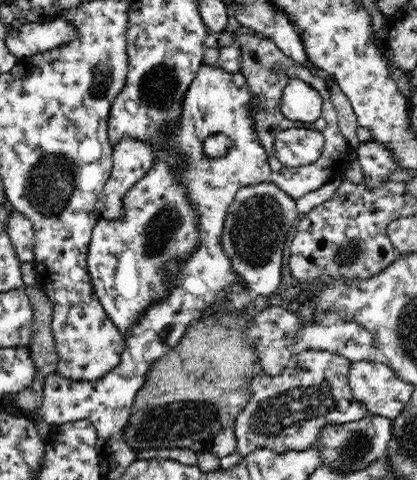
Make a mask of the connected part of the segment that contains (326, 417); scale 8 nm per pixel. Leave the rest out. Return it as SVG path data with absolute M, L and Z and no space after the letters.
M298 349L278 376L267 376L263 372L258 374L249 385L248 404L233 425L237 451L245 456L256 448L268 448L276 453L286 452L286 450L306 450L313 446L320 429L324 426L346 424L371 417L372 415L364 409L363 404L352 395L350 381L348 381L350 366L352 366L350 360L328 351Z

